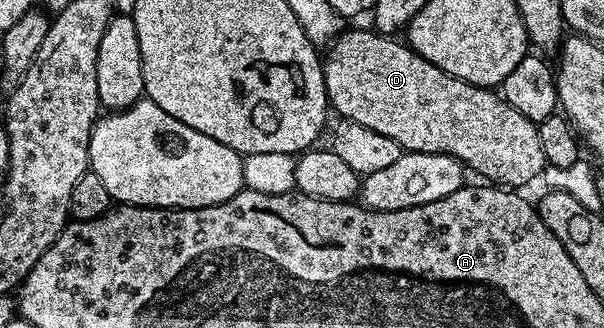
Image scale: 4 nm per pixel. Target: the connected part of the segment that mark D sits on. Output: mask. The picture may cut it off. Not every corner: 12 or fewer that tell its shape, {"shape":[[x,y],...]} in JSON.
{"shape":[[400,38],[324,52],[342,120],[525,189],[539,129]]}

